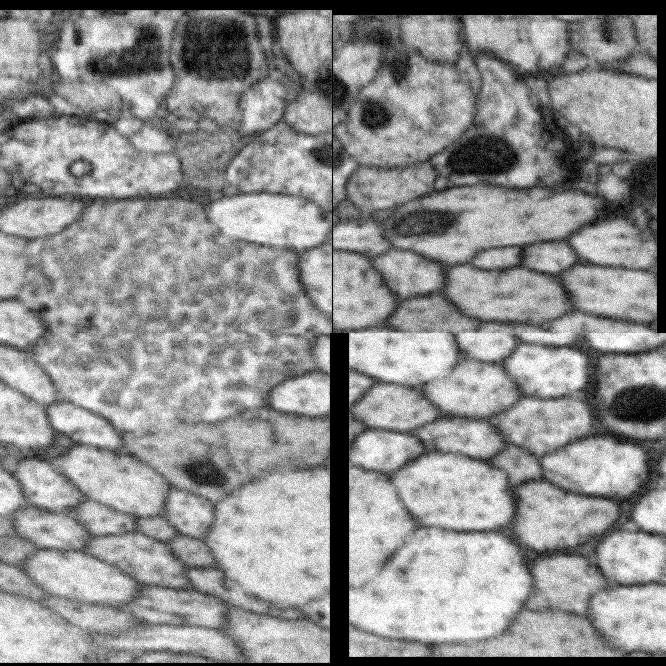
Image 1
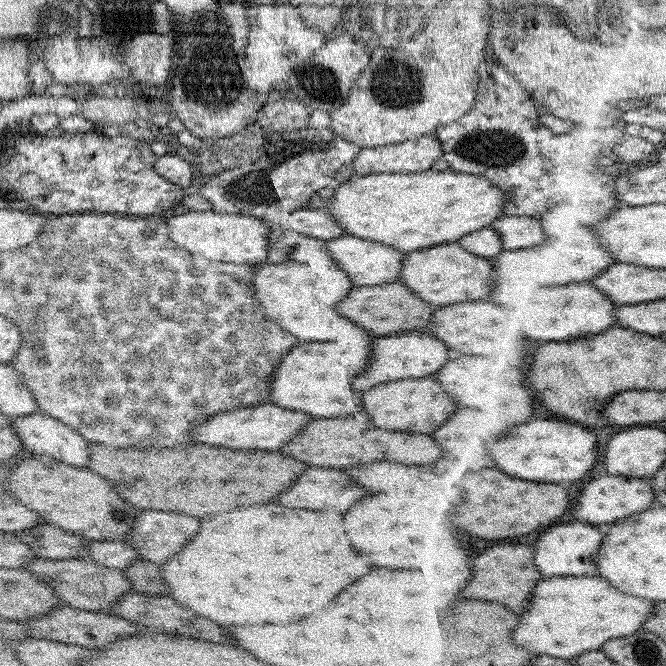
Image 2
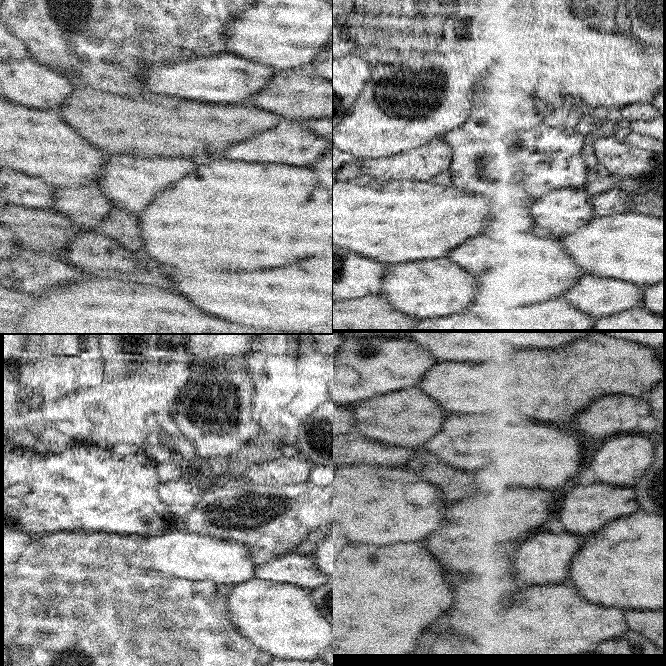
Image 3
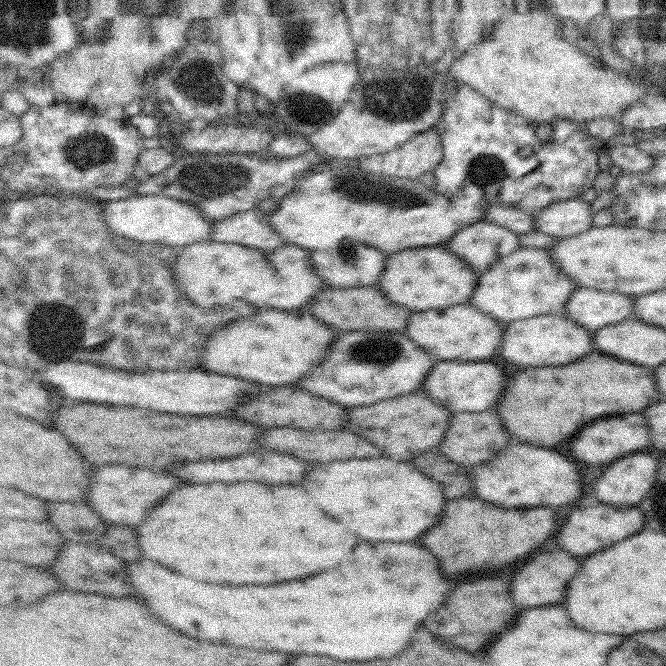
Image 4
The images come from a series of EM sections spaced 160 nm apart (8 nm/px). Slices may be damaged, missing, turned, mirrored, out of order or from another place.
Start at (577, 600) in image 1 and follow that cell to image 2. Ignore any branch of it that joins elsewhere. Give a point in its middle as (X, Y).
(507, 573)

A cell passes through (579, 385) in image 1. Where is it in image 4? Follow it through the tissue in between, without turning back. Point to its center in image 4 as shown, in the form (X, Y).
(461, 386)

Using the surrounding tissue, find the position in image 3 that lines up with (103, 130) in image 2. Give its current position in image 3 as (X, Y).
(103, 448)

